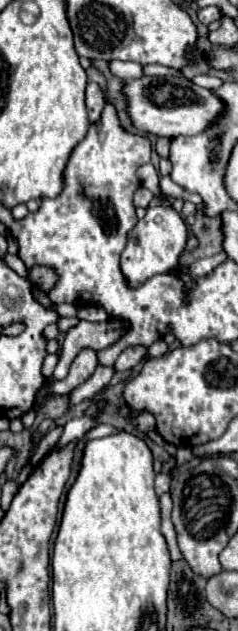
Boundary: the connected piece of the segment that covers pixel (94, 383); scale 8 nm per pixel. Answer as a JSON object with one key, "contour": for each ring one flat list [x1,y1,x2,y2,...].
{"contour":[[99,365,99,367,95,369,95,373,93,373,81,387,77,387,77,389,69,395,71,405,81,403,83,399,93,397,97,391,101,391,105,385,109,385,113,373,115,373,115,369,111,369,111,367,101,367,101,365]]}

